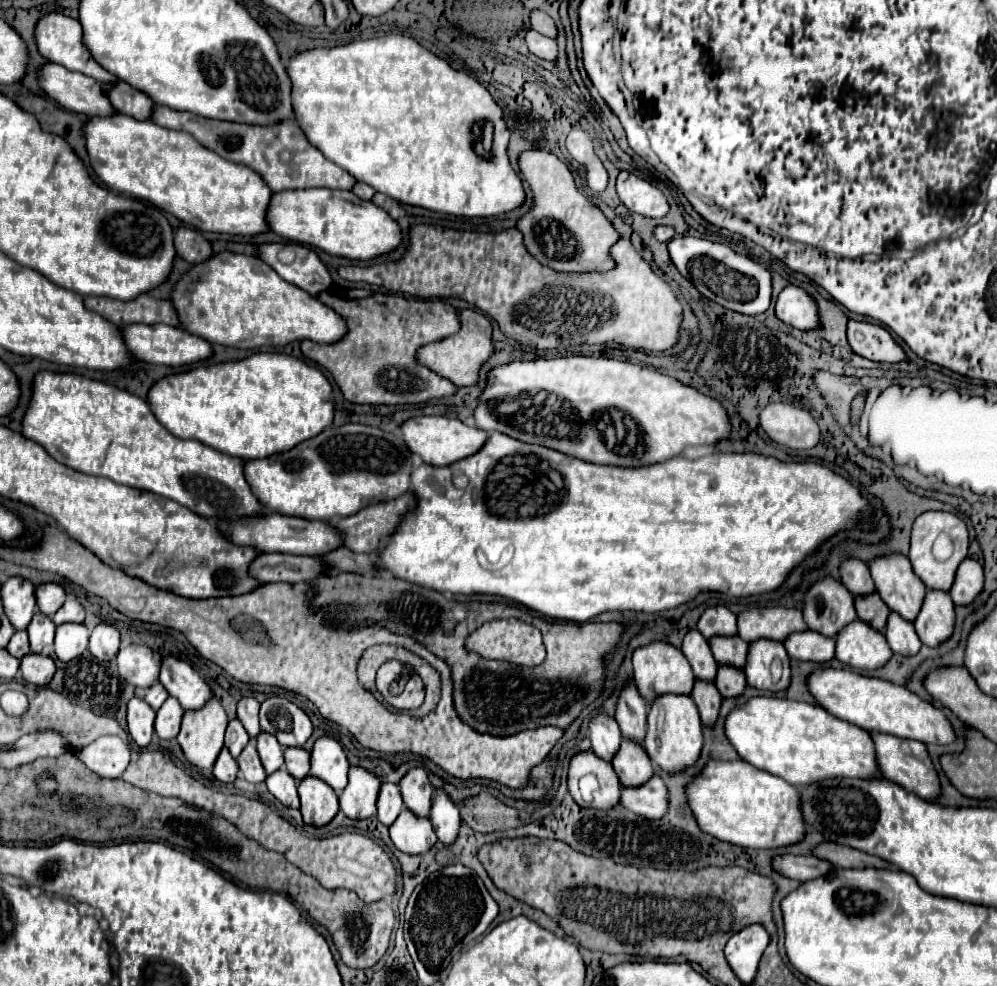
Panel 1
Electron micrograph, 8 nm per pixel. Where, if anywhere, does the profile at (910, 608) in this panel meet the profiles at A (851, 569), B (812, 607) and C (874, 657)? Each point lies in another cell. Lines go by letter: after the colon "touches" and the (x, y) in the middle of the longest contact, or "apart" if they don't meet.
A: touches (871, 576)
B: apart
C: apart

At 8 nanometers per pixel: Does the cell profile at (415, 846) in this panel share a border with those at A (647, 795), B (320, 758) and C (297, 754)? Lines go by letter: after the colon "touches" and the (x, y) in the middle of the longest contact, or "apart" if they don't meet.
A: apart
B: apart
C: apart

